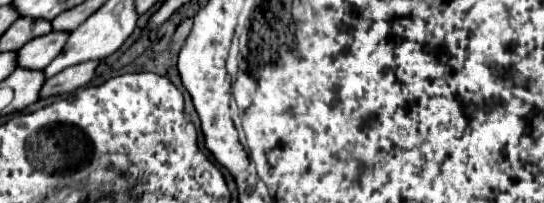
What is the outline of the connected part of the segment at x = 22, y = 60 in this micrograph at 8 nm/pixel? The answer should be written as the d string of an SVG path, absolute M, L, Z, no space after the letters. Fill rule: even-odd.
M49 32L37 40L29 40L21 50L17 50L17 66L29 70L43 70L51 64L57 54L63 50L69 32Z

